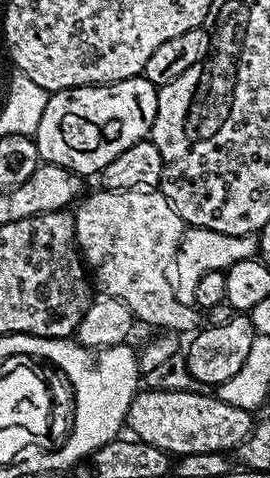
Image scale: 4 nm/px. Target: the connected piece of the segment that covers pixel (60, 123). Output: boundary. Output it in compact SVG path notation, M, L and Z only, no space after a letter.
M143 76L127 78L121 82L109 82L98 86L75 86L72 90L55 91L55 93L53 93L48 99L45 112L42 114L42 120L38 124L38 128L34 135L36 139L36 147L38 148L41 159L43 159L45 163L53 166L61 166L62 168L72 170L75 174L81 176L89 176L88 174L92 174L92 176L99 175L100 170L106 168L106 164L110 164L110 160L114 160L114 156L118 156L118 152L126 152L126 148L130 148L130 144L143 142L149 137L149 135L151 135L154 116L156 115L156 109L158 108L158 100L156 99L157 93L157 87L146 81Z

